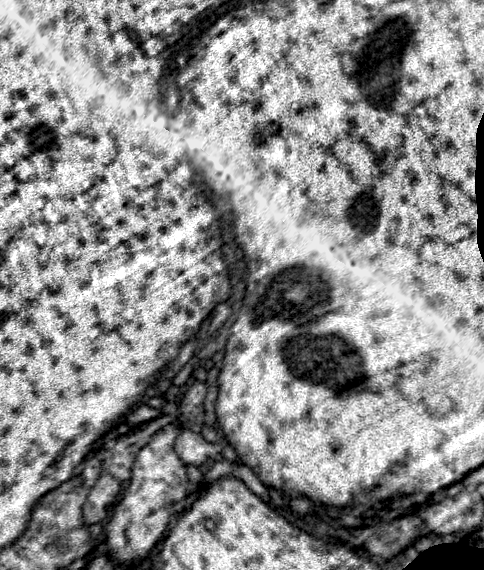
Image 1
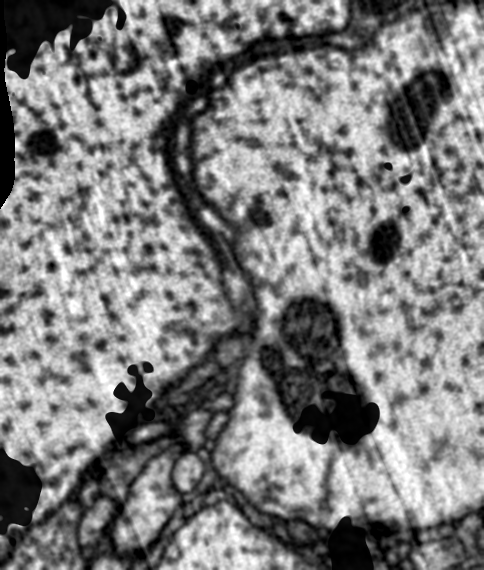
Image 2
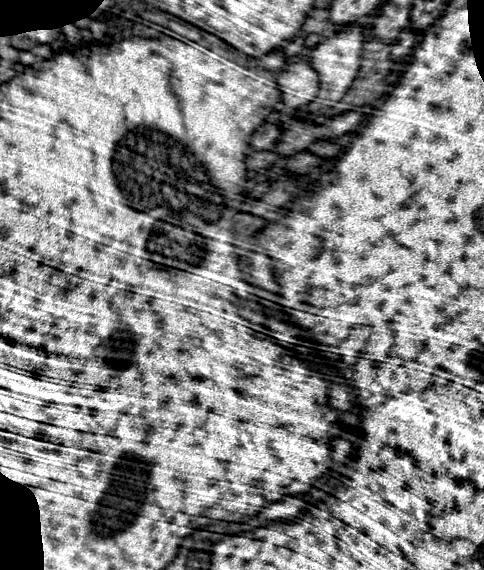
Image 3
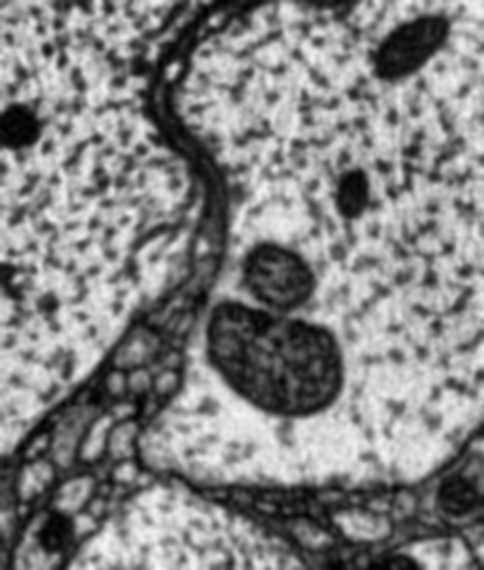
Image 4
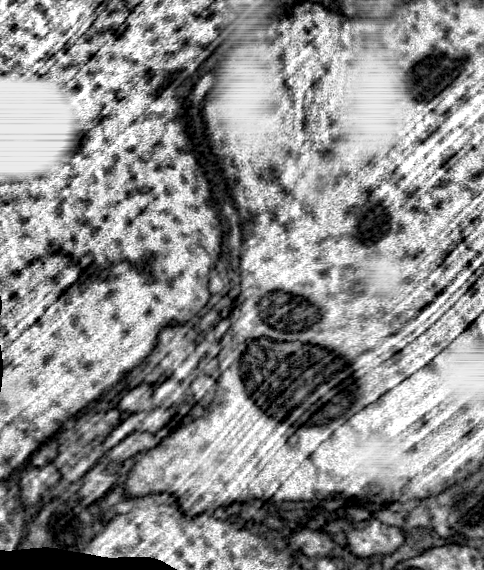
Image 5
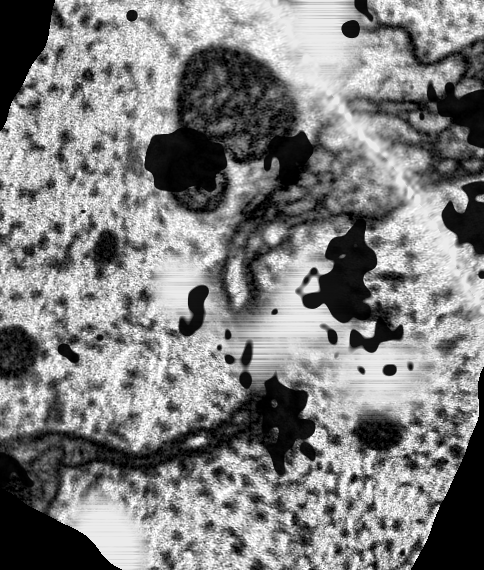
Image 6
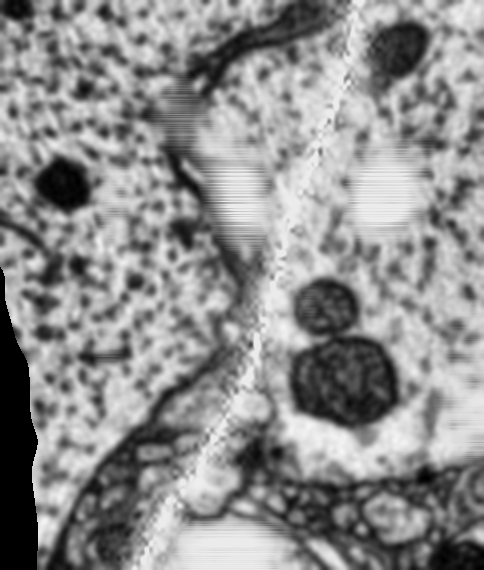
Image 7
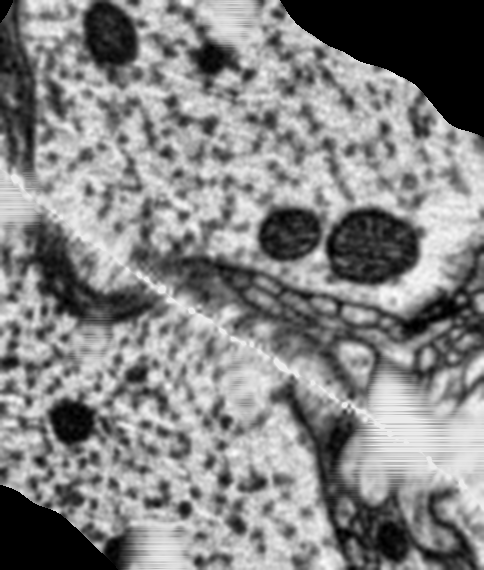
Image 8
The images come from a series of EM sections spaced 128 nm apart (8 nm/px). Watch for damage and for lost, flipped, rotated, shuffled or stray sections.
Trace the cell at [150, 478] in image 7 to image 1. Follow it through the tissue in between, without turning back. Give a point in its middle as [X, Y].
[192, 448]

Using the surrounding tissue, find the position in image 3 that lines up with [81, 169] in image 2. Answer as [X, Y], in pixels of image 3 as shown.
[449, 346]

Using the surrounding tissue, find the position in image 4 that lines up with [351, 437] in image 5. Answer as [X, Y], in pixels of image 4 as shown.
[339, 422]

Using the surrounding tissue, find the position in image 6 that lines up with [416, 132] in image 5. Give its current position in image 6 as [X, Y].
[43, 301]

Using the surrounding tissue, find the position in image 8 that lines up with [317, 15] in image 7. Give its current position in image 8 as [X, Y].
[19, 82]

